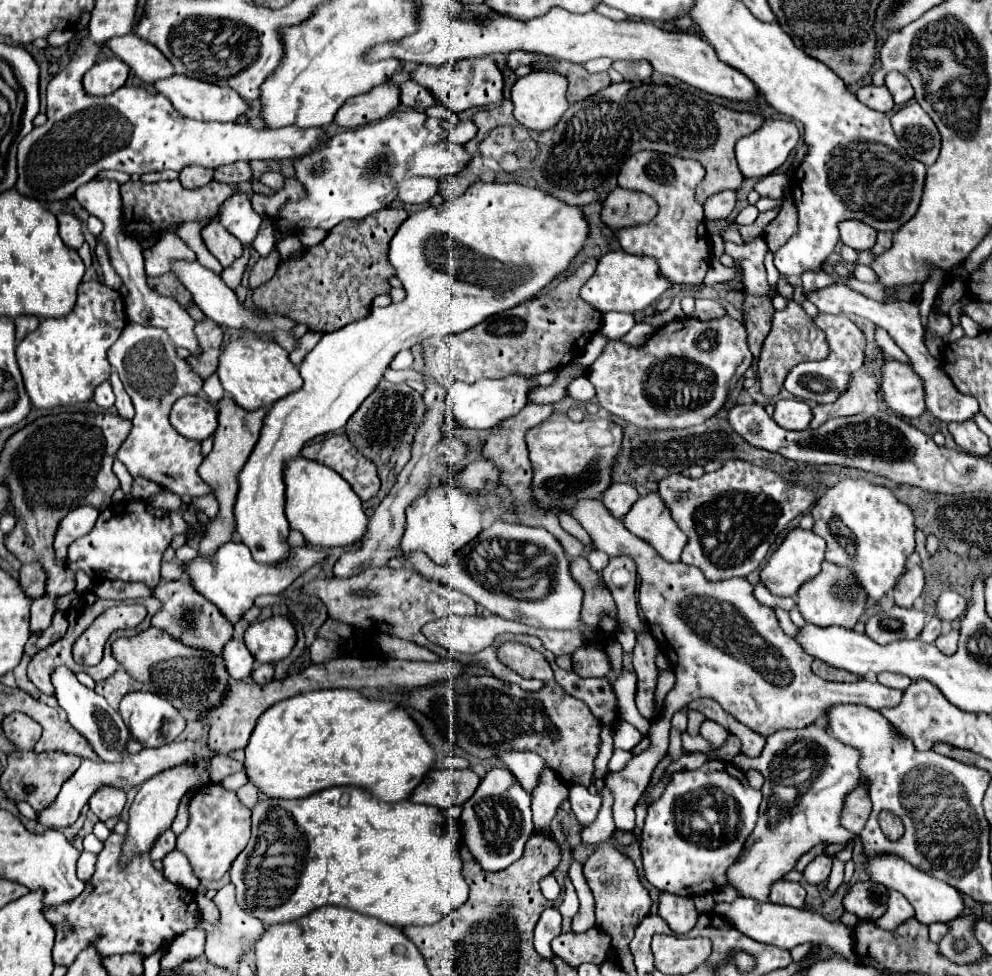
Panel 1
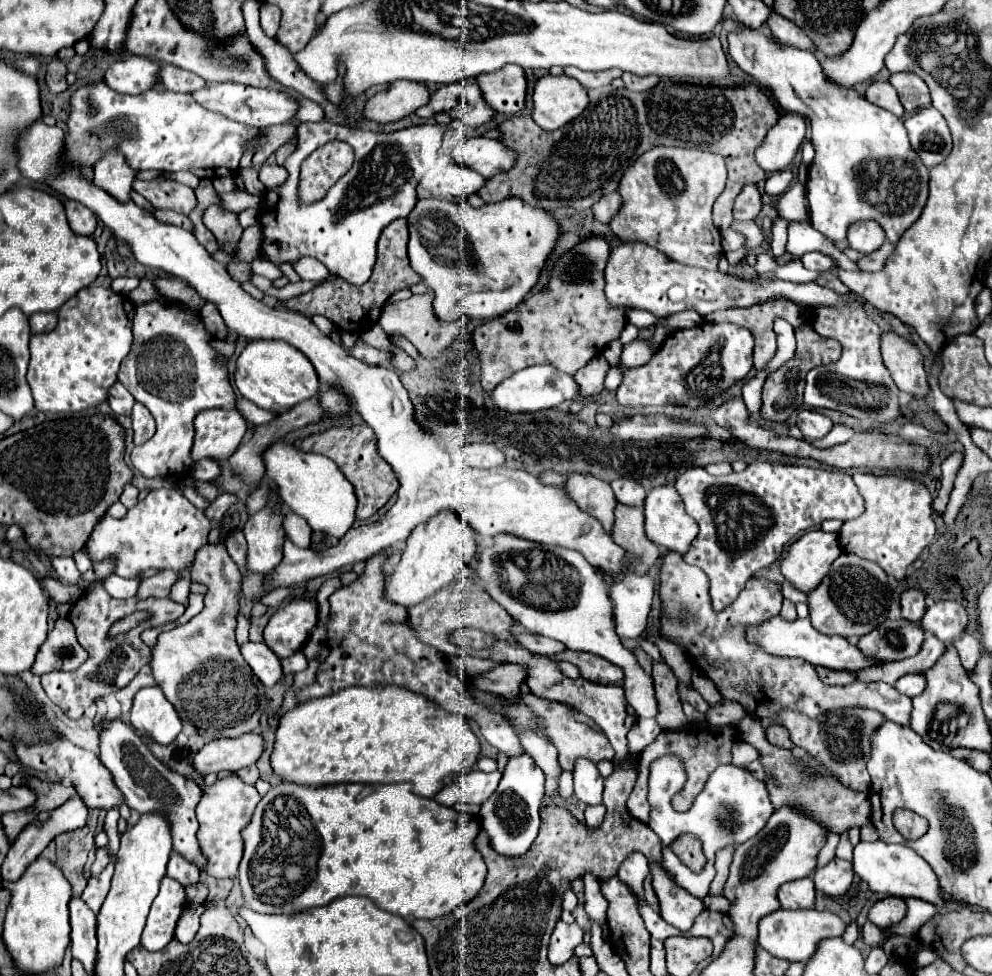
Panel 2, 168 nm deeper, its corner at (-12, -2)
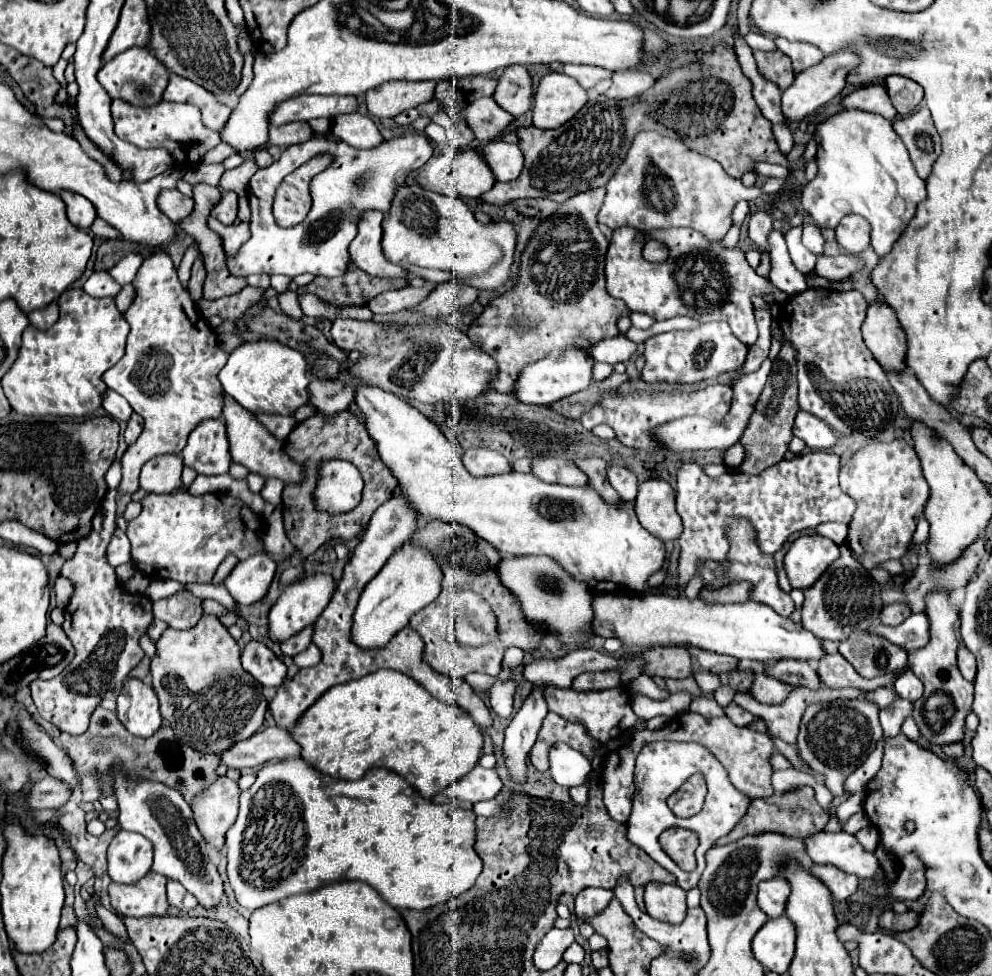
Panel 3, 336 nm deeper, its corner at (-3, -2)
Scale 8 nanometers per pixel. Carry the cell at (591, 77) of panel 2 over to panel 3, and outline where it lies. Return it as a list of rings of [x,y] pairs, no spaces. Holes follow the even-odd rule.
[[[566,64],[564,66],[564,74],[572,76],[574,80],[578,80],[578,84],[582,88],[592,88],[596,86],[596,82],[604,80],[604,78],[612,78],[610,70],[604,68],[594,68],[594,66],[574,66],[574,64]]]

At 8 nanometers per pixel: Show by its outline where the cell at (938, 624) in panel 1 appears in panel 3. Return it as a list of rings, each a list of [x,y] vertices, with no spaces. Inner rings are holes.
[[[832,654],[826,656],[824,660],[818,662],[818,676],[822,678],[822,682],[828,688],[860,688],[860,690],[876,690],[880,686],[890,684],[896,676],[904,674],[910,670],[910,664],[906,664],[904,668],[896,670],[896,672],[888,672],[876,678],[862,678],[860,674],[856,674],[856,670],[852,670],[852,664],[844,662],[844,658],[840,654]]]

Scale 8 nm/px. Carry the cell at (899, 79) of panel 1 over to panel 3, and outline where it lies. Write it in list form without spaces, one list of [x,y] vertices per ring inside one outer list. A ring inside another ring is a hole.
[[[888,76],[884,80],[886,84],[886,90],[888,90],[888,96],[896,108],[896,112],[900,116],[906,116],[906,114],[912,114],[918,104],[922,102],[924,98],[924,92],[922,88],[910,80],[910,78],[904,78],[904,76]]]

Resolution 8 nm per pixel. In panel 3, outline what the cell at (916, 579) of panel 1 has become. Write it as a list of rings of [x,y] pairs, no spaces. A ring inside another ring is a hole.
[[[888,604],[882,608],[882,614],[880,614],[880,620],[882,624],[888,624],[888,626],[896,626],[900,622],[904,622],[904,618],[908,618],[910,614],[910,608],[906,604]]]

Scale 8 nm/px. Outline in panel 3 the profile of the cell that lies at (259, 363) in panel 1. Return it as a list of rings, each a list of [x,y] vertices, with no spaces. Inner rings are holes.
[[[274,338],[242,342],[228,356],[226,366],[218,374],[222,390],[252,414],[294,414],[310,398],[308,394],[308,362],[302,352],[280,344]]]

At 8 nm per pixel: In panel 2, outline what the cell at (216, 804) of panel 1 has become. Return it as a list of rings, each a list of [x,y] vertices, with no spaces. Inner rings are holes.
[[[227,776],[217,778],[215,784],[207,786],[203,790],[201,802],[197,804],[197,820],[199,820],[199,844],[201,852],[209,858],[207,874],[213,878],[231,878],[237,874],[241,852],[243,852],[243,840],[241,840],[241,828],[245,828],[251,820],[251,814],[261,800],[255,786],[245,784],[239,780],[239,776]]]

